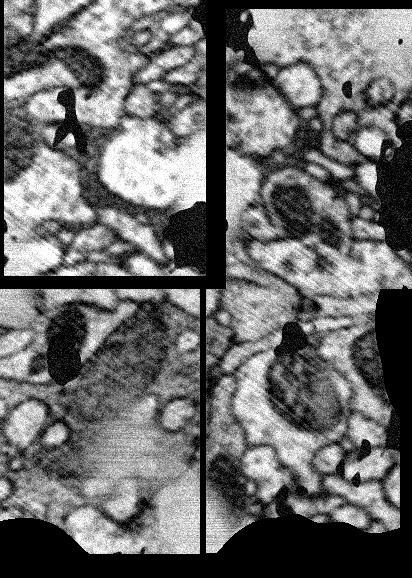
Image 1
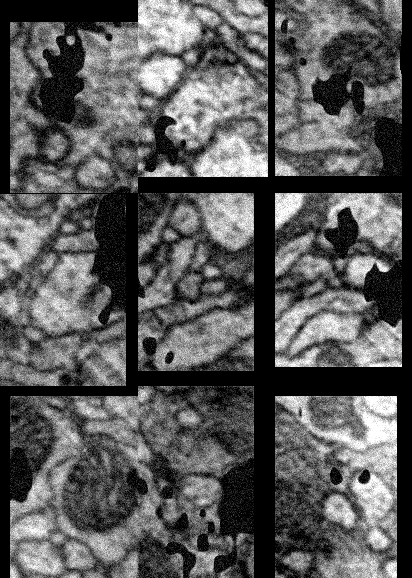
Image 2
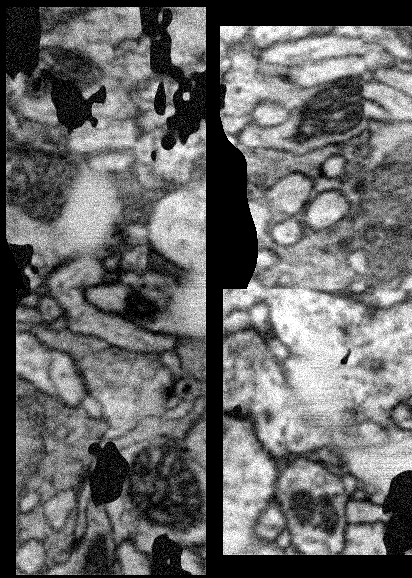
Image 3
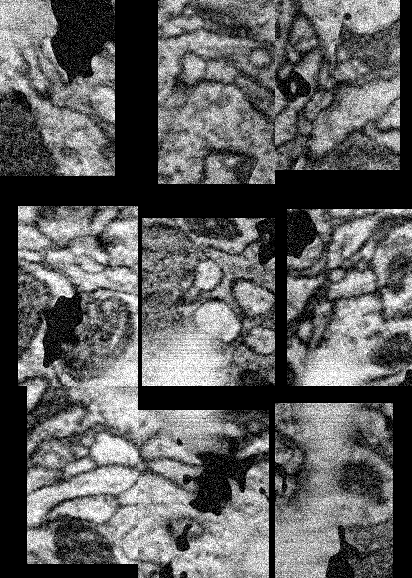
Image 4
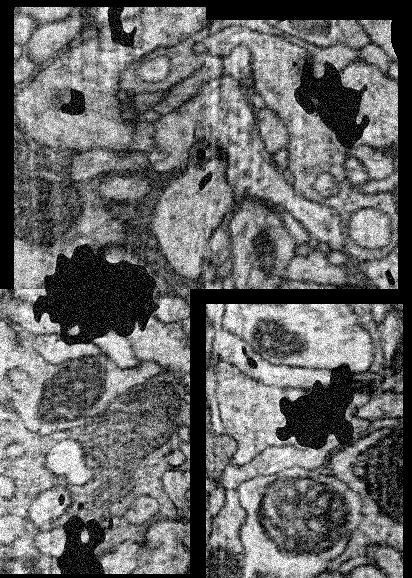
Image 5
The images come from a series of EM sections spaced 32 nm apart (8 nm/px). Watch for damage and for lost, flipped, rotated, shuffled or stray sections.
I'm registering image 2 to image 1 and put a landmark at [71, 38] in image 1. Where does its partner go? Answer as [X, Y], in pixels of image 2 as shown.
[347, 23]

